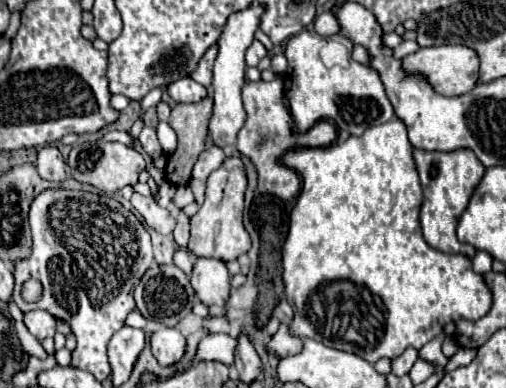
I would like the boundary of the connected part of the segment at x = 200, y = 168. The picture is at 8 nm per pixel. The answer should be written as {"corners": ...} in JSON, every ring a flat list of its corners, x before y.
{"corners":[[207,145,207,149,203,151,203,155,199,155,195,167,193,167,193,175,189,181,189,187,195,193,195,201,197,205,203,203,203,195,205,195,205,183,211,171,215,171,221,163,225,161,225,153,221,147,215,145]]}

